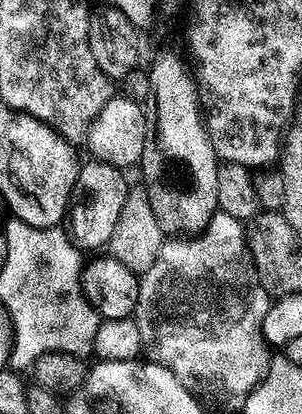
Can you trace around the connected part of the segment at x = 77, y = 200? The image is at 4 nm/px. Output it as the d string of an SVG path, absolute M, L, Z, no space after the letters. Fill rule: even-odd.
M88 160L81 165L66 215L67 233L81 251L96 250L99 246L100 249L107 247L130 189L130 182L120 174L123 174L121 167L111 166L99 160Z

